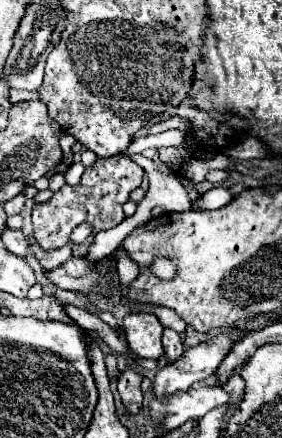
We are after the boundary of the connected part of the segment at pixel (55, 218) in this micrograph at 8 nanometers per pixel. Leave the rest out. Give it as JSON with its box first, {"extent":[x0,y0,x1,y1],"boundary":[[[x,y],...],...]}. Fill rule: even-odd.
{"extent":[33,156,145,250],"boundary":[[[113,156],[109,160],[97,158],[91,168],[85,168],[79,188],[65,184],[49,202],[33,206],[35,240],[43,250],[55,250],[69,244],[71,230],[81,222],[91,222],[95,234],[117,226],[125,218],[123,204],[129,200],[129,192],[139,188],[143,176],[145,170],[127,156]]]}

